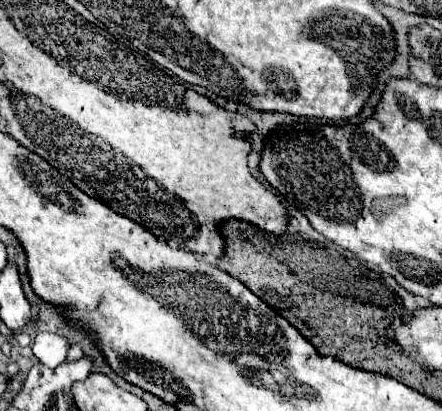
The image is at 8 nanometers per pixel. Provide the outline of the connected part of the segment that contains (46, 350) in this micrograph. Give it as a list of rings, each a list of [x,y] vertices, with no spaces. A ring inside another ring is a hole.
[[[37,333],[37,339],[33,343],[33,355],[39,359],[41,365],[57,367],[65,361],[69,351],[67,339],[53,335],[53,333]]]

